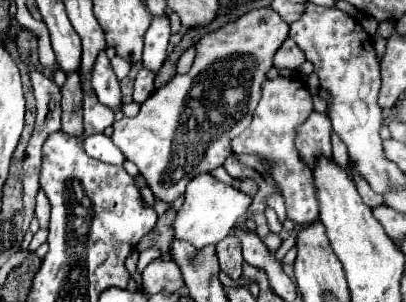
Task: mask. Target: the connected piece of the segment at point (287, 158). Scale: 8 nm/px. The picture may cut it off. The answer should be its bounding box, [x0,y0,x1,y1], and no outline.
[232,77,318,223]

